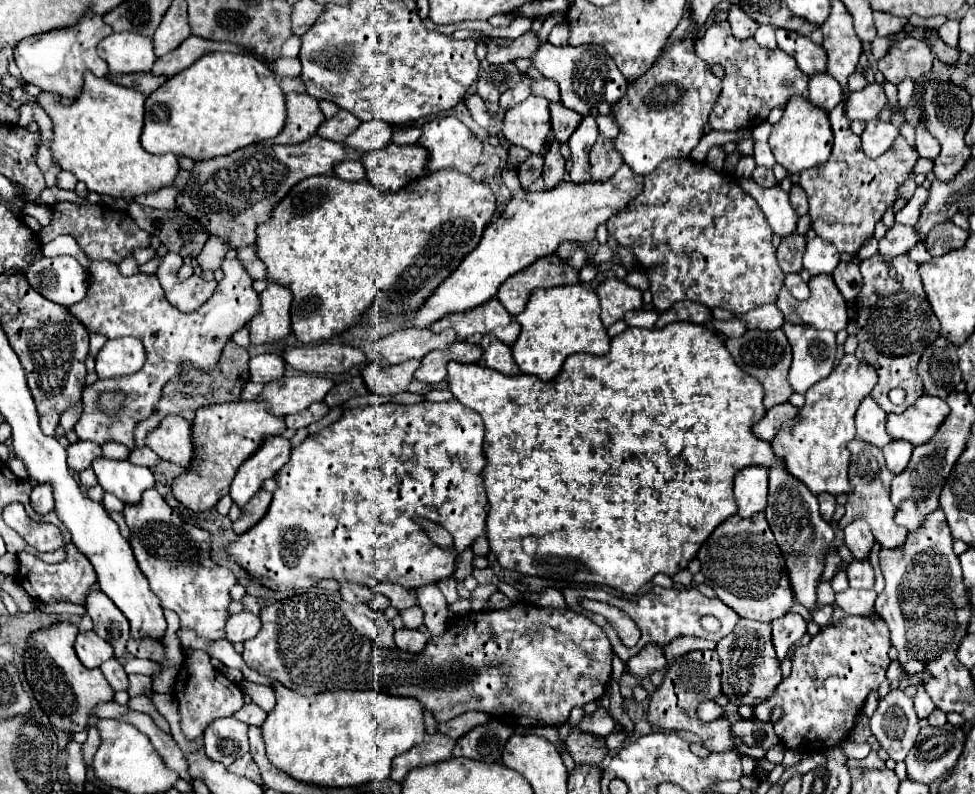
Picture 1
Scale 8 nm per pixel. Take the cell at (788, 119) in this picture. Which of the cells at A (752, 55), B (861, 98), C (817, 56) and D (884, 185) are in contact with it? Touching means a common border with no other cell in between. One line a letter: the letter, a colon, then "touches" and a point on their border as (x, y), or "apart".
A: touches (793, 96)
B: apart
C: apart
D: touches (831, 148)

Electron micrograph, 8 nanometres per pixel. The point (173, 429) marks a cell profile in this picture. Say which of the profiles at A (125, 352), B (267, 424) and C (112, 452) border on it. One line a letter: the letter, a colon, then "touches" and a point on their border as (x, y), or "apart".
A: apart
B: touches (192, 445)
C: apart

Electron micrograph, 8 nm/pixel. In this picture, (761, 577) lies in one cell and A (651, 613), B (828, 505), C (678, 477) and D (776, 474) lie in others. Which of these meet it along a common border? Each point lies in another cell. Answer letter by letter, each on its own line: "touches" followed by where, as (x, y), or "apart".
A: touches (729, 606)
B: apart
C: touches (713, 532)
D: touches (781, 555)

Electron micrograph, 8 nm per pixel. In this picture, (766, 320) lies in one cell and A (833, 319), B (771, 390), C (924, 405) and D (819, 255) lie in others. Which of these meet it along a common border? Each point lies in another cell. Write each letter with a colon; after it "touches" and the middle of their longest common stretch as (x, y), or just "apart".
A: touches (780, 310)
B: touches (764, 330)
C: apart
D: apart

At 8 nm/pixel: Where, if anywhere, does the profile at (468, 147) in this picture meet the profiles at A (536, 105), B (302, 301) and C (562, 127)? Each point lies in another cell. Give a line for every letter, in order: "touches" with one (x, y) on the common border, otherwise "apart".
A: apart
B: touches (450, 168)
C: apart

